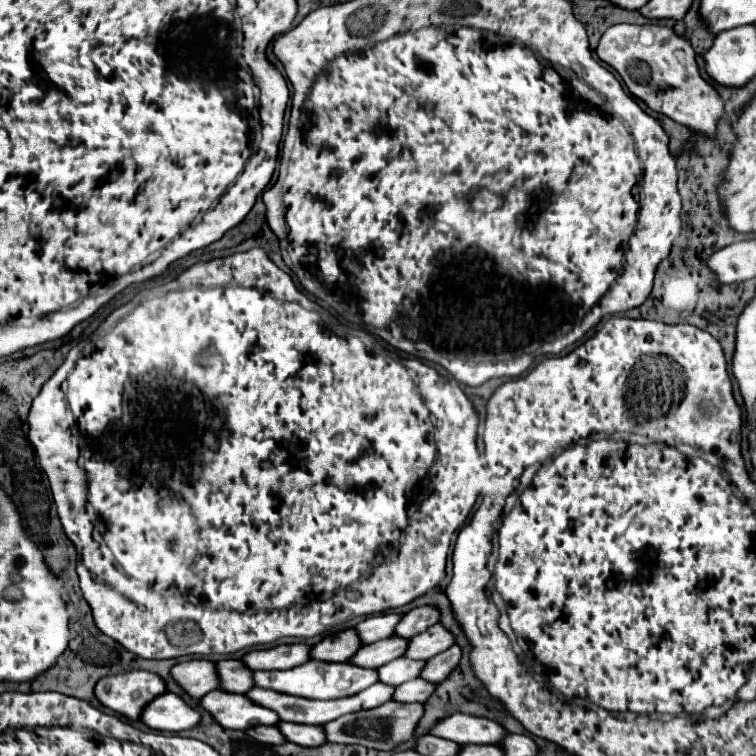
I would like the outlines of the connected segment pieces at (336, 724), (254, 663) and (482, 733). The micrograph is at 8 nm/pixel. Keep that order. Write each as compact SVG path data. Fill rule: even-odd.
M389 700L387 704L381 704L379 708L367 710L367 712L355 712L341 716L339 720L331 720L325 726L327 742L337 744L361 744L373 750L393 750L397 744L411 740L415 736L415 728L419 720L425 714L425 706L421 702L397 702Z
M295 642L295 644L281 644L269 650L253 650L243 656L243 662L251 670L281 670L281 668L295 668L311 660L311 646Z
M451 714L449 718L441 720L437 724L437 728L431 730L431 734L439 736L439 738L459 738L459 740L453 740L459 744L501 744L505 740L505 736L509 736L509 732L501 724L497 724L495 720L467 716L467 714Z

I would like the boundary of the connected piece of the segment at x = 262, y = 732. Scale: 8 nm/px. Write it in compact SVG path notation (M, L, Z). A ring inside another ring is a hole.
M257 726L247 730L247 734L257 740L257 742L265 742L265 744L281 744L285 742L285 736L281 734L281 730L277 726Z

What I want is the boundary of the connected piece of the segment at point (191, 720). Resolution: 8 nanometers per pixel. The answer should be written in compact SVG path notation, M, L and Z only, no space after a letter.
M167 692L155 698L141 716L141 722L153 730L161 732L181 732L191 730L201 722L201 714L191 708L181 696Z

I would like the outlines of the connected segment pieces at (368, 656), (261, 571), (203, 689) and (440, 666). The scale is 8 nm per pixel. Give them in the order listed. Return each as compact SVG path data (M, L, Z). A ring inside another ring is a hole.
M391 636L391 638L383 638L377 640L373 644L365 644L363 650L359 650L351 662L353 664L363 664L365 668L381 668L383 664L403 656L407 652L407 644L411 640L409 638L401 638L401 636Z
M255 248L255 250L249 250L249 252L241 252L241 254L233 254L233 256L217 258L215 264L213 260L209 262L200 262L190 268L184 270L177 279L174 279L166 284L160 285L158 287L152 288L150 291L155 296L147 298L147 300L141 300L133 310L131 314L127 314L123 320L119 320L115 324L115 328L111 328L111 332L107 332L105 336L93 340L91 344L91 350L87 354L83 354L83 358L77 360L71 376L67 378L72 367L70 364L63 363L59 370L43 384L41 392L33 398L33 404L31 404L31 412L29 412L29 442L33 444L37 456L39 456L39 464L41 469L47 474L49 478L49 484L51 484L51 492L53 492L53 500L55 500L55 506L57 506L57 514L59 514L59 520L63 524L63 530L67 534L67 538L77 546L77 574L79 580L81 580L81 591L83 593L84 599L89 604L92 615L95 616L95 624L101 628L103 634L111 636L113 640L117 640L119 644L123 644L129 652L135 652L137 656L143 656L143 658L181 658L181 656L187 656L187 654L211 654L211 652L217 652L217 654L233 654L239 652L239 650L245 650L245 648L253 648L253 646L259 646L259 644L271 644L283 636L297 636L297 638L311 638L311 636L319 636L323 634L323 624L321 624L321 616L331 616L335 612L339 612L341 608L349 608L353 612L353 616L367 616L367 614L375 614L375 612L385 612L385 610L391 610L391 608L399 608L399 606L405 606L409 602L413 602L415 598L427 594L431 588L435 588L443 578L445 578L445 566L447 566L447 552L449 552L449 542L451 542L451 536L453 532L467 520L477 496L483 492L483 484L489 480L489 472L487 468L483 466L483 480L481 480L481 460L479 460L479 450L477 450L477 426L479 426L479 414L477 410L473 408L473 404L469 402L469 398L465 392L463 392L463 384L465 386L471 386L471 388L479 388L479 386L485 386L485 384L491 384L491 382L497 382L495 389L501 387L505 382L509 380L517 380L525 374L529 374L535 365L537 365L537 358L539 357L539 362L547 360L547 358L553 358L553 356L565 356L569 354L568 352L573 352L575 348L579 348L585 340L589 340L595 332L599 325L593 330L589 330L581 340L577 340L575 344L563 348L559 354L543 354L543 356L535 356L535 354L525 354L517 356L517 358L509 358L505 362L517 362L517 368L519 368L519 376L501 376L501 378L491 378L483 384L479 382L459 382L457 376L461 376L461 366L467 362L467 360L461 360L459 358L447 358L447 356L441 356L441 358L429 358L429 362L425 362L415 357L401 358L397 353L396 356L387 352L387 348L383 344L379 344L379 340L375 336L371 336L369 332L361 330L361 328L351 328L351 326L345 326L343 322L339 322L333 314L329 314L327 310L319 310L319 308L305 308L305 306L315 306L315 302L311 302L305 294L301 292L295 292L295 288L291 288L291 284L295 284L293 280L287 280L287 274L277 268L273 262L267 260L267 252L263 248ZM67 378L67 384L69 384L69 392L67 392L67 400L63 396L63 390L61 390L61 384ZM415 488L420 488L424 493L431 494L421 494L418 497L412 496L413 490ZM410 501L418 501L419 510L416 510L409 516L407 512L407 504ZM95 572L103 572L103 580L107 580L107 584L103 582L97 582L95 580ZM247 610L259 610L257 614L253 616L245 616Z
M187 660L173 668L173 678L183 686L193 698L203 698L207 692L221 686L221 678L215 662L209 660Z
M453 644L443 654L437 654L431 660L427 660L427 668L423 668L421 678L443 682L447 680L447 676L451 676L455 666L459 666L459 662L461 662L461 646Z

